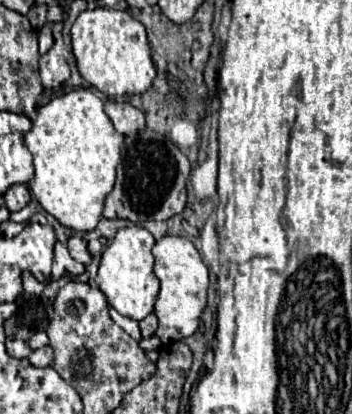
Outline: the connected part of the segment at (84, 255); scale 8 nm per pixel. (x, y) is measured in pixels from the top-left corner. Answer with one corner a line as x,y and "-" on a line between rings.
70,237
70,239
68,239
68,249
70,249
70,255
72,255
78,263
90,265
92,257
90,257
90,253
88,253
88,249
86,249
86,241
84,241
82,237

